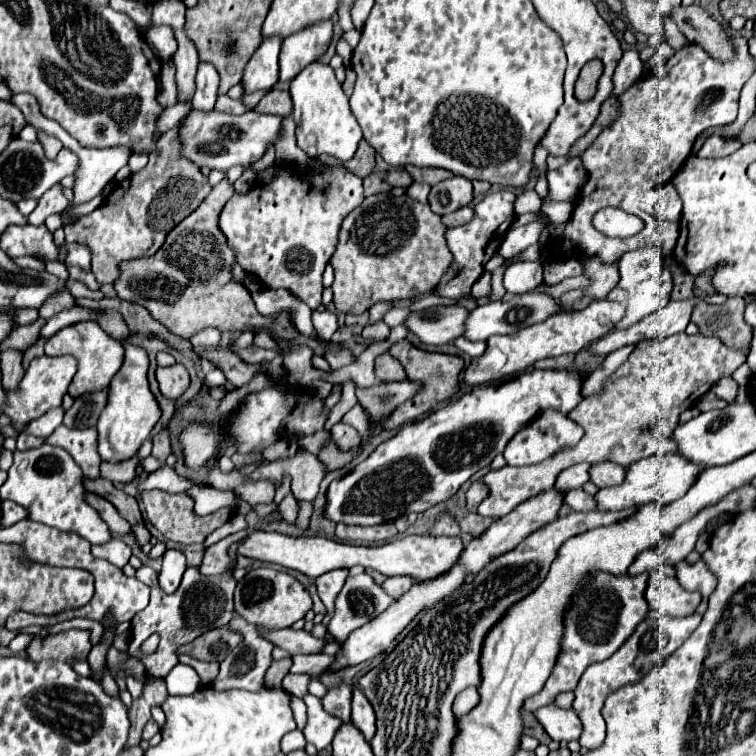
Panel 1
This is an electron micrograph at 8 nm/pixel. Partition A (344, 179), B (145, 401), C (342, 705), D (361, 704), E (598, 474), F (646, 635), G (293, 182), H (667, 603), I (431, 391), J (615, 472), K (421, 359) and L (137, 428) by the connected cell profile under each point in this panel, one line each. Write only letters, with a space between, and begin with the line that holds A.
A G
B L
C
D
E J
F
H
I K

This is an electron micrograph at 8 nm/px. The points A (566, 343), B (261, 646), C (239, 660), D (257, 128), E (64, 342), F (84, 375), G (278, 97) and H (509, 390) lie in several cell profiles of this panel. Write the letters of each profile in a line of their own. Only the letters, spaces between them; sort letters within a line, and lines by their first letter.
A
B C
D
E F
G
H

